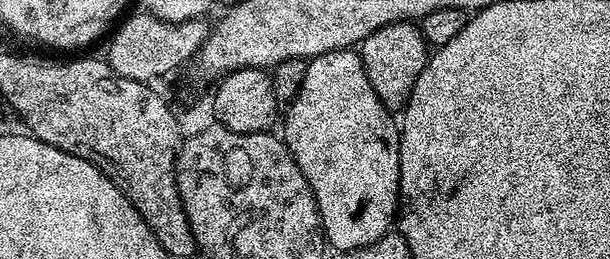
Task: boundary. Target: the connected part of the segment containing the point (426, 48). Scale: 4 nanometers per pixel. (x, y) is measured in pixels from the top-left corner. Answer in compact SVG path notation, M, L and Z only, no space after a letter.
M413 22L388 24L362 40L359 51L367 78L371 78L371 86L375 86L375 94L379 94L383 106L390 112L400 113L411 98L411 90L415 90L415 82L419 82L419 74L423 74L431 55L430 45L426 44L420 27Z

